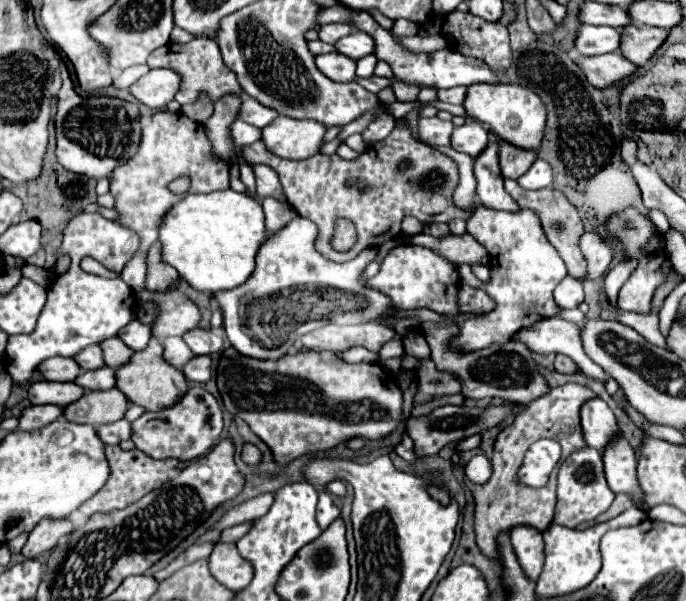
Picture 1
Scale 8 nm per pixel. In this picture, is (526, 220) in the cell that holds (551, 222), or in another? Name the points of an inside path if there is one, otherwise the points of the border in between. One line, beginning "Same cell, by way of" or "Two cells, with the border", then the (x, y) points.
Two cells, with the border (521, 209), (532, 210), (532, 212), (536, 213), (536, 216), (540, 219), (544, 234), (548, 238), (548, 242), (554, 246), (563, 260)

